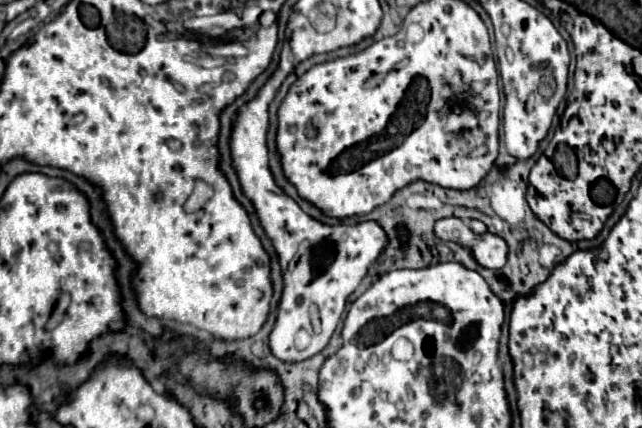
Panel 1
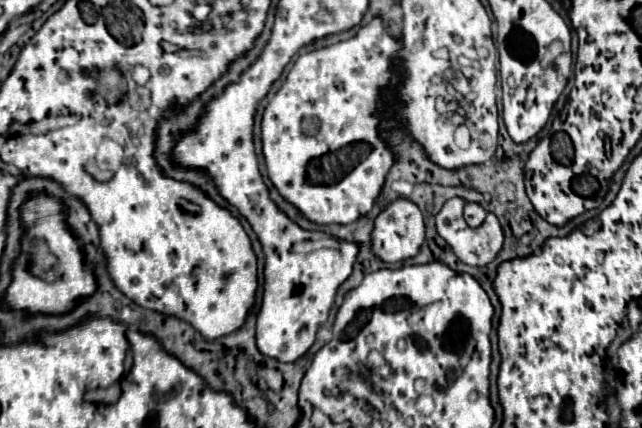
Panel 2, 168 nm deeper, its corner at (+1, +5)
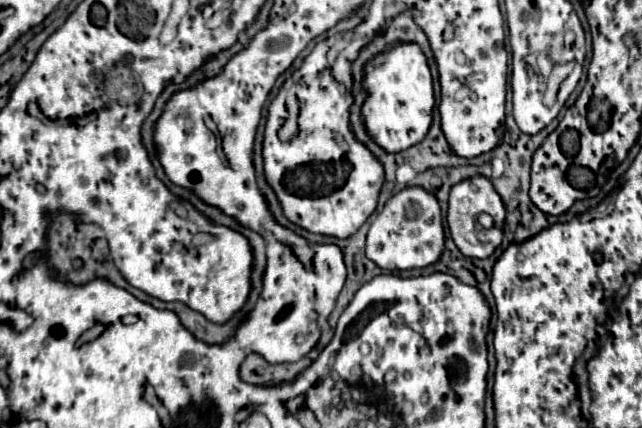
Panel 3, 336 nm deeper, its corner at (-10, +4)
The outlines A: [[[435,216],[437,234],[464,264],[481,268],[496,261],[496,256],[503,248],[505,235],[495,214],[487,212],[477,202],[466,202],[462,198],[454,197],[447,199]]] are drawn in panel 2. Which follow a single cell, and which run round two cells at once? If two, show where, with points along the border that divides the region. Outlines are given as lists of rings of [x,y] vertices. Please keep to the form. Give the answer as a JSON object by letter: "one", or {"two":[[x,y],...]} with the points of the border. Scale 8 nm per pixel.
{"A":{"two":[[466,202],[463,205],[462,216],[472,227],[481,224],[488,212]]}}

